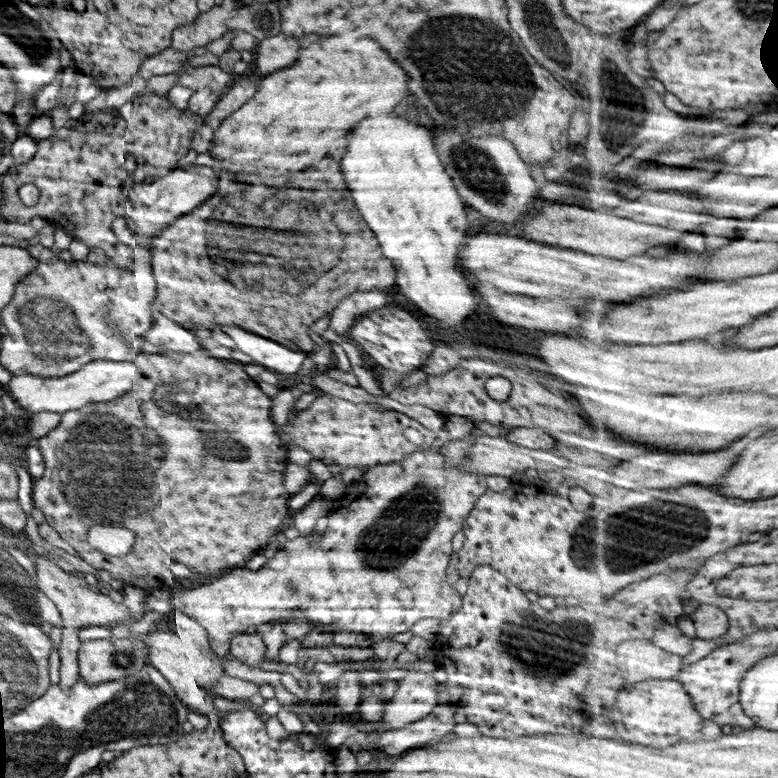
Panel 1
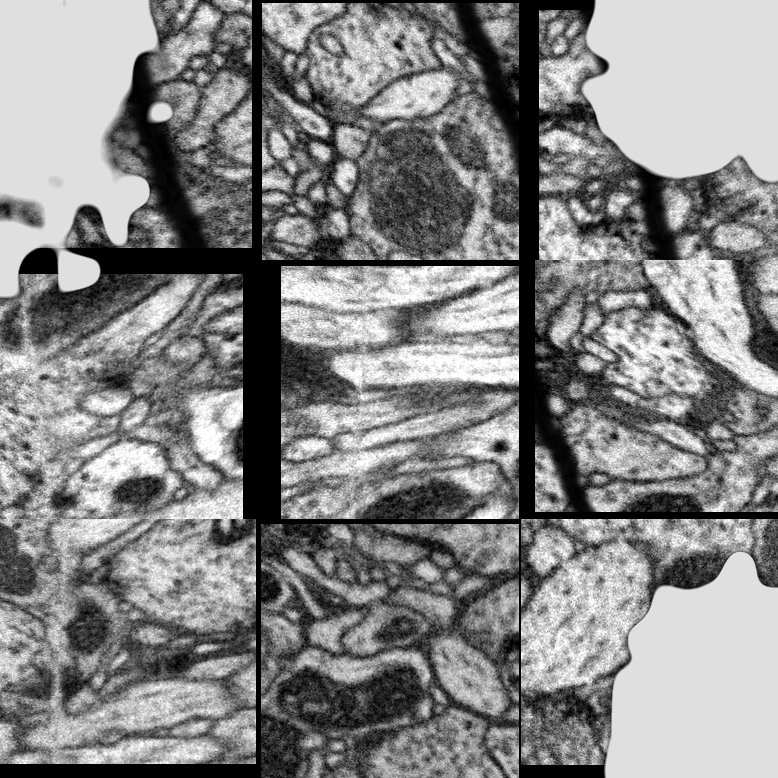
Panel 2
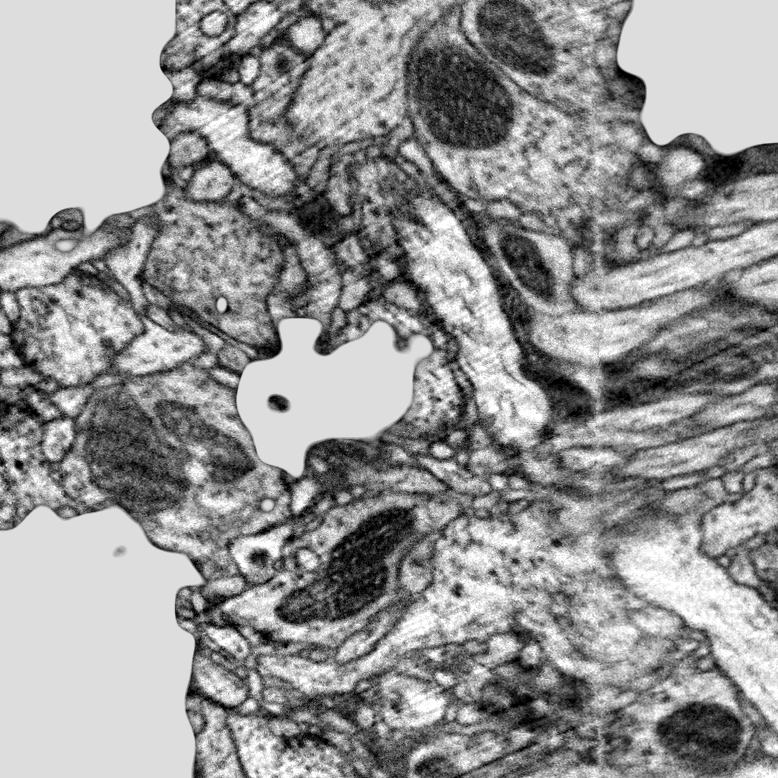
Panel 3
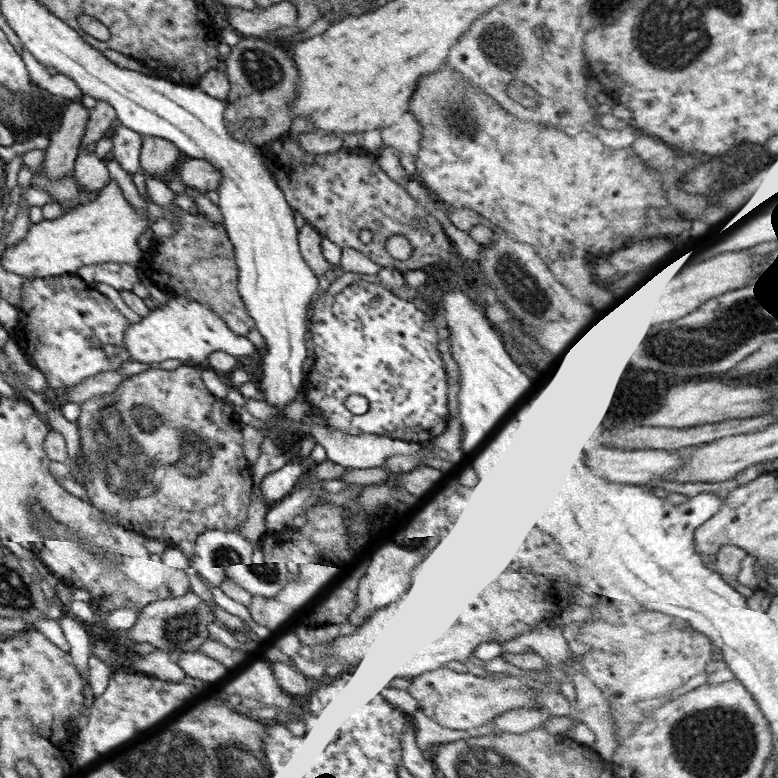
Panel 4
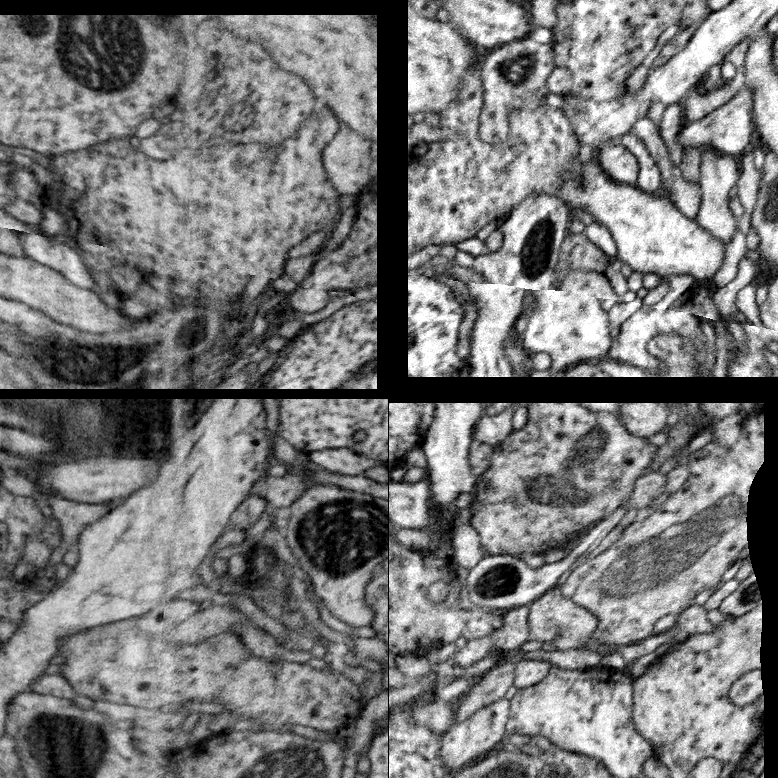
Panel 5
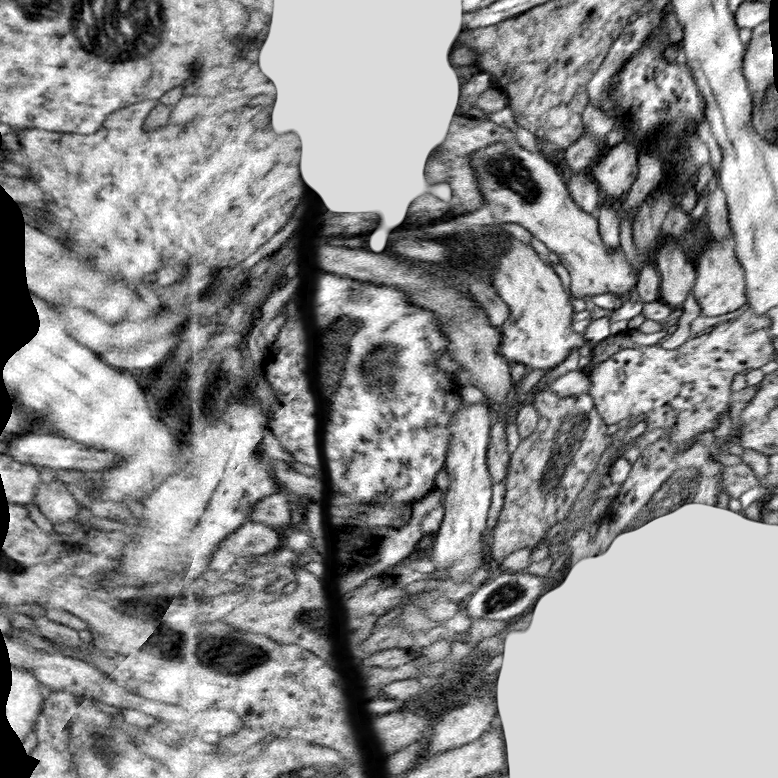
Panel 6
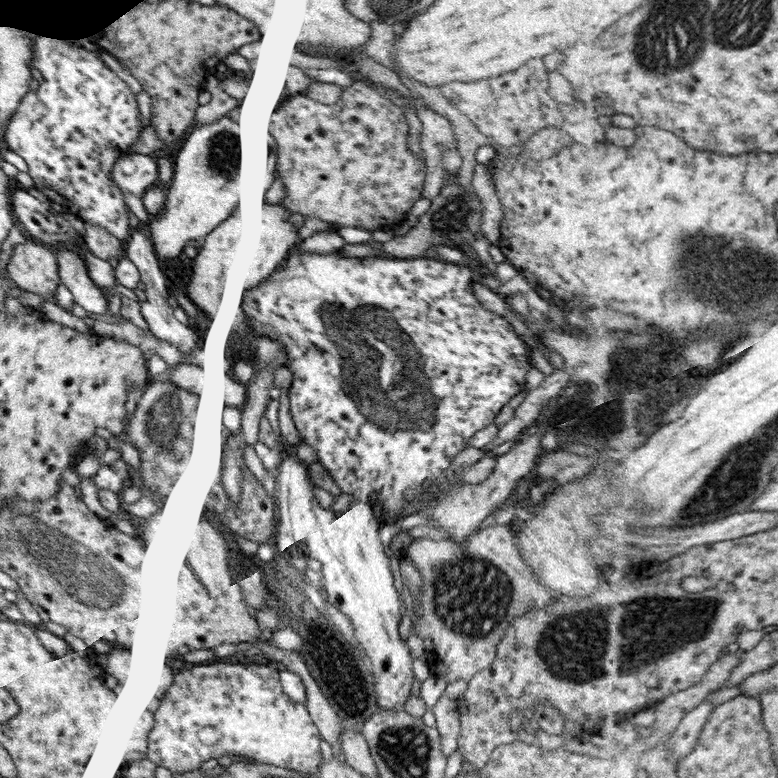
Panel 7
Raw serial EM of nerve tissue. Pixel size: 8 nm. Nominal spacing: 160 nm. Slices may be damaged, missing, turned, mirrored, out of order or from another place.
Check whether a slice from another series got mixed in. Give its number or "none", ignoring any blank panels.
none

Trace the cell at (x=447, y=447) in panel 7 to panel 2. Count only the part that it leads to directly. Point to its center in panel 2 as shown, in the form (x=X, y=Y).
(x=656, y=357)

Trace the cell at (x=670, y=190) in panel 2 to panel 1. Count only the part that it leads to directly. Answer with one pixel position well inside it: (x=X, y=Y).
(x=416, y=696)

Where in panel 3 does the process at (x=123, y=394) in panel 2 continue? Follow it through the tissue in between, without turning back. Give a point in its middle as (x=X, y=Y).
(x=656, y=622)

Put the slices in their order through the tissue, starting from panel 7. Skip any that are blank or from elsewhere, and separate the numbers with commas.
7, 6, 5, 4, 3, 2, 1

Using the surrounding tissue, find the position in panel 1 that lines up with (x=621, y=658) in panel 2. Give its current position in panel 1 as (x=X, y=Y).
(x=385, y=121)

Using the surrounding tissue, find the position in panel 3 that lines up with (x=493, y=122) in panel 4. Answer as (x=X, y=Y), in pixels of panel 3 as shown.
(x=500, y=112)

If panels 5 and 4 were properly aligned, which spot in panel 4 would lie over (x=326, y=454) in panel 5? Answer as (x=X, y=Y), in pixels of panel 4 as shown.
(x=411, y=449)

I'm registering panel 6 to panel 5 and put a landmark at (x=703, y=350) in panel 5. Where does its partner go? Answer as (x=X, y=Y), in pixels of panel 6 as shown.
(x=662, y=371)

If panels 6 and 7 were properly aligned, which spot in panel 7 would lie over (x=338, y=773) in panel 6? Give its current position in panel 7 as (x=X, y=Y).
(x=480, y=772)

